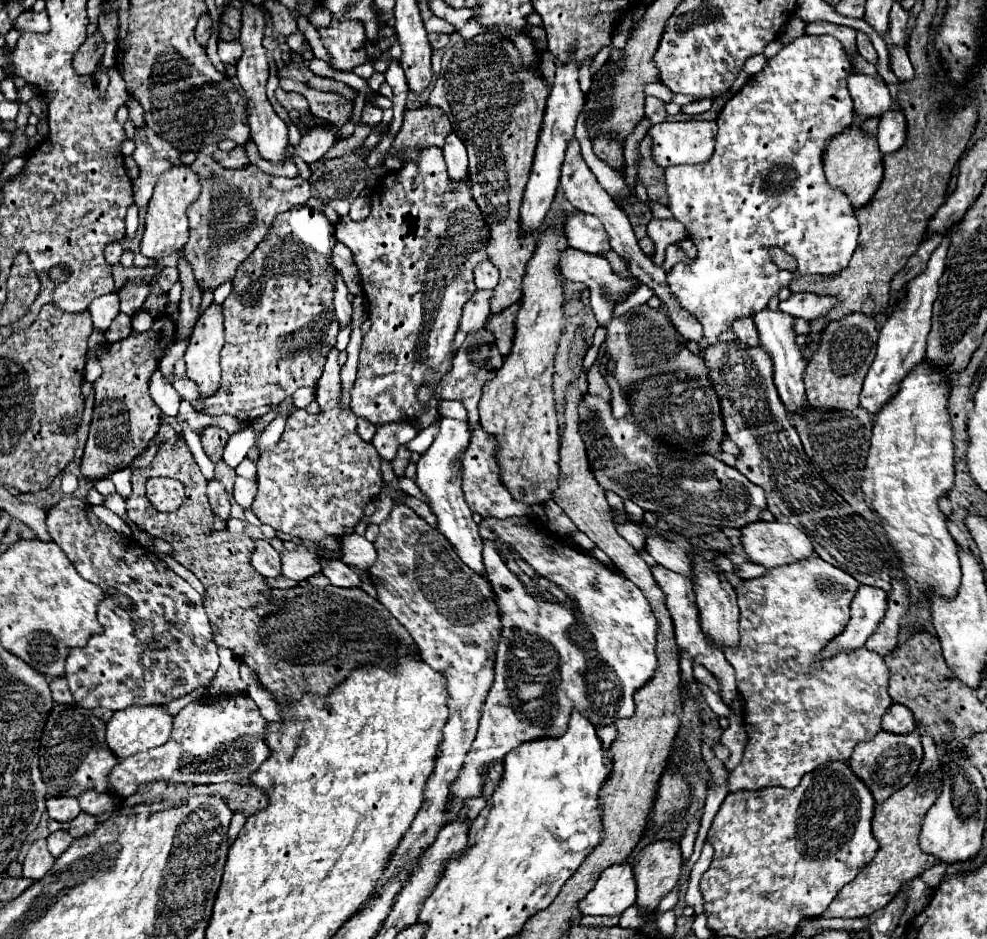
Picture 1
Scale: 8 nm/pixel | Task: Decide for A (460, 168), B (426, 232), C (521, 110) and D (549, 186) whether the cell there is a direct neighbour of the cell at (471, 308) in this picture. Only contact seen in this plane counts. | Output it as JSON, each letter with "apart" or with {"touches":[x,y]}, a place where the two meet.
{"A":"apart","B":{"touches":[462,309]},"C":{"touches":[489,302]},"D":"apart"}

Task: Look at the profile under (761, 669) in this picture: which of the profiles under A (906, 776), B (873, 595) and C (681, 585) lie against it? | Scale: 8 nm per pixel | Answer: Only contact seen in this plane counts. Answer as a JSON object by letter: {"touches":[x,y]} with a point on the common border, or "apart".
{"A":{"touches":[863,741]},"B":{"touches":[843,630]},"C":{"touches":[734,672]}}

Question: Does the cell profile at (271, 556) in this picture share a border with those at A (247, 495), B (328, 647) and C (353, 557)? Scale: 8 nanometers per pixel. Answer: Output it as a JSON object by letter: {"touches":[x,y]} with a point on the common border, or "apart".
{"A":"apart","B":{"touches":[252,564]},"C":"apart"}

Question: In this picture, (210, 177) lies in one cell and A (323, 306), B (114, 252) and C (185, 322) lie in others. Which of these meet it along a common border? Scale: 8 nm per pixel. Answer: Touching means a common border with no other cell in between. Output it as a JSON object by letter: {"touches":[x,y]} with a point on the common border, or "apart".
{"A":{"touches":[276,216]},"B":"apart","C":{"touches":[192,271]}}

